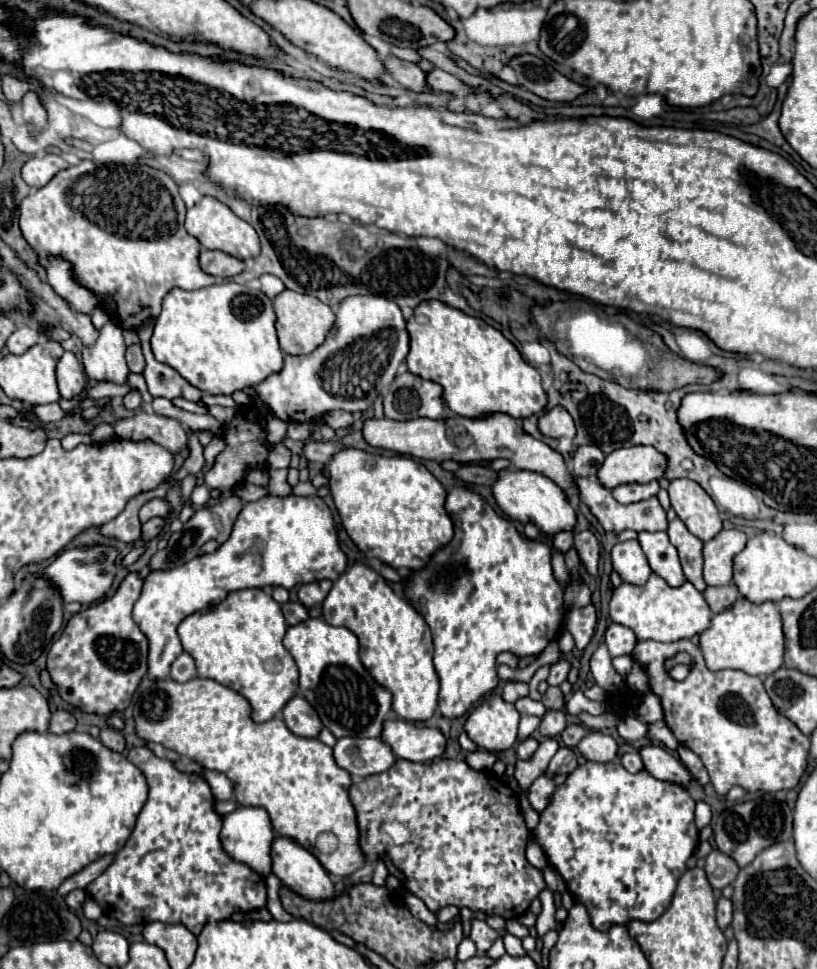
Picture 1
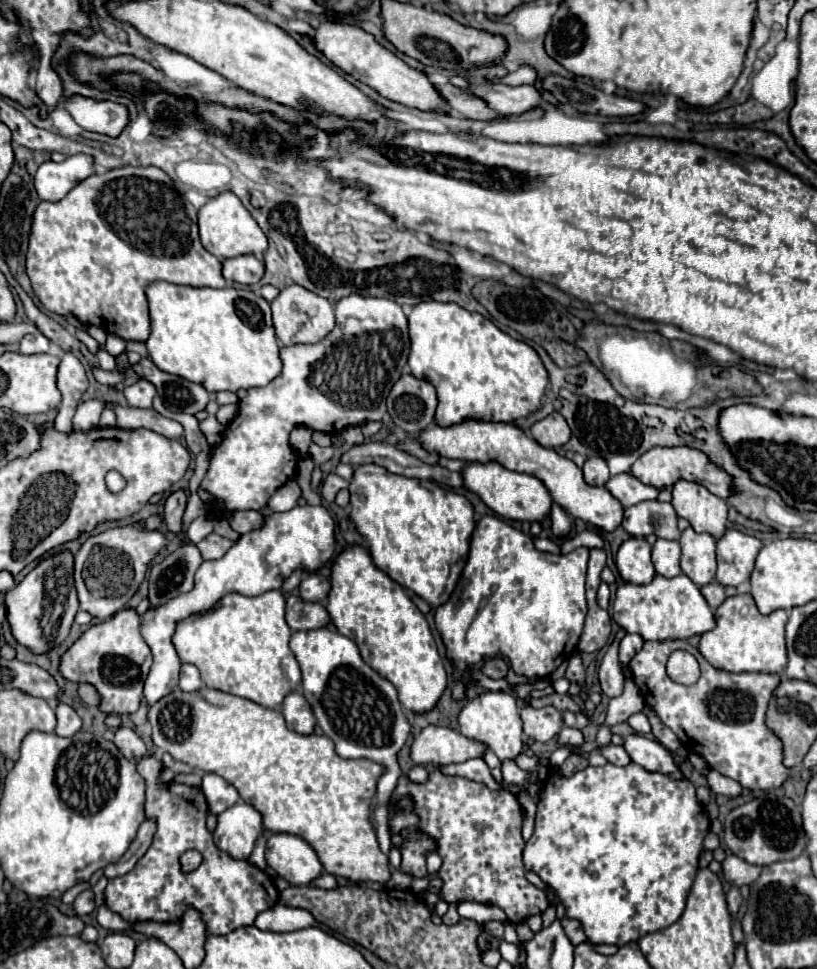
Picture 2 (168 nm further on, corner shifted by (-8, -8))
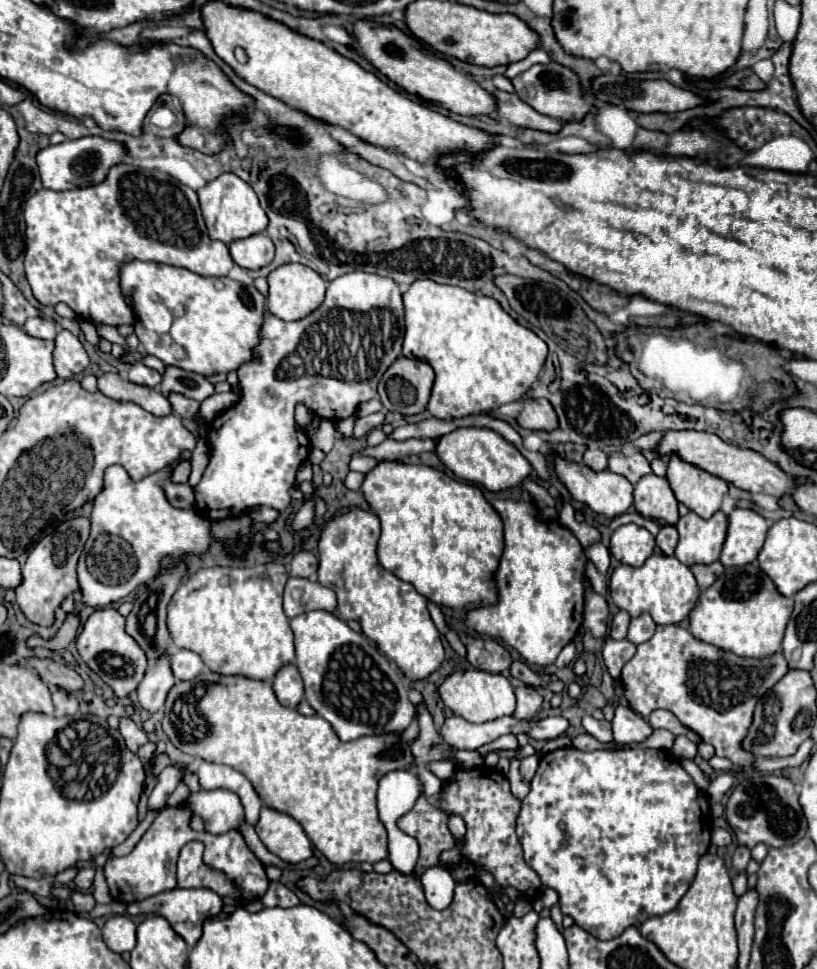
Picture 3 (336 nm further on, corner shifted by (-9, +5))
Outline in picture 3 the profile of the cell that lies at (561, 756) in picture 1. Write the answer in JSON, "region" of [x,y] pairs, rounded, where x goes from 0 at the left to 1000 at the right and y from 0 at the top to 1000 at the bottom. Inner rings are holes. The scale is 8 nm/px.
{"region":[[[712,756],[712,759],[707,759],[707,761],[700,763],[700,771],[710,773],[710,775],[729,775],[729,773],[734,773],[734,771],[739,771],[739,769],[737,769],[732,763],[727,763],[725,759]]]}

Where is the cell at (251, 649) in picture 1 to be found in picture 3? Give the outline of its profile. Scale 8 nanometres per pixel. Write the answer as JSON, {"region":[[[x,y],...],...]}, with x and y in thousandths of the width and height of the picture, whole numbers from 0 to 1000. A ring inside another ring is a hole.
{"region":[[[345,581],[245,587],[206,622],[206,651],[213,666],[242,674],[262,695],[335,701],[348,686],[362,680],[355,639],[345,631],[350,600],[353,591]]]}

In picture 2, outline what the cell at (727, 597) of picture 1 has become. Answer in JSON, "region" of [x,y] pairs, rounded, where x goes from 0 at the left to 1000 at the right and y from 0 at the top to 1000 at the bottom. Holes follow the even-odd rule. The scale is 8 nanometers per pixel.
{"region":[[[870,601],[870,603],[865,603],[865,605],[858,607],[858,613],[863,615],[868,627],[875,630],[887,617],[902,613],[902,609],[900,609],[897,605],[885,605],[885,603],[880,603],[880,601]]]}

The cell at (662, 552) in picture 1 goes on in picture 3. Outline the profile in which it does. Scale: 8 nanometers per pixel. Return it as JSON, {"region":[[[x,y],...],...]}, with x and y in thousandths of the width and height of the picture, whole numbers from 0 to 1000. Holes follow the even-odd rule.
{"region":[[[813,542],[813,544],[808,546],[808,550],[803,552],[803,562],[810,567],[810,571],[813,571],[815,575],[823,575],[823,573],[825,573],[825,567],[827,567],[827,562],[830,562],[830,548],[827,548],[827,544]]]}

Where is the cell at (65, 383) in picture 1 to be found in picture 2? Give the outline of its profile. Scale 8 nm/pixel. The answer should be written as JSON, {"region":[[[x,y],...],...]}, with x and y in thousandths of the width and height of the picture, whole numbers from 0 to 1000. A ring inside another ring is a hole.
{"region":[[[80,363],[70,382],[70,400],[77,407],[77,415],[67,431],[67,438],[75,446],[87,446],[92,421],[99,415],[99,409],[106,402],[106,398],[109,398],[109,392],[102,376],[87,363]]]}

